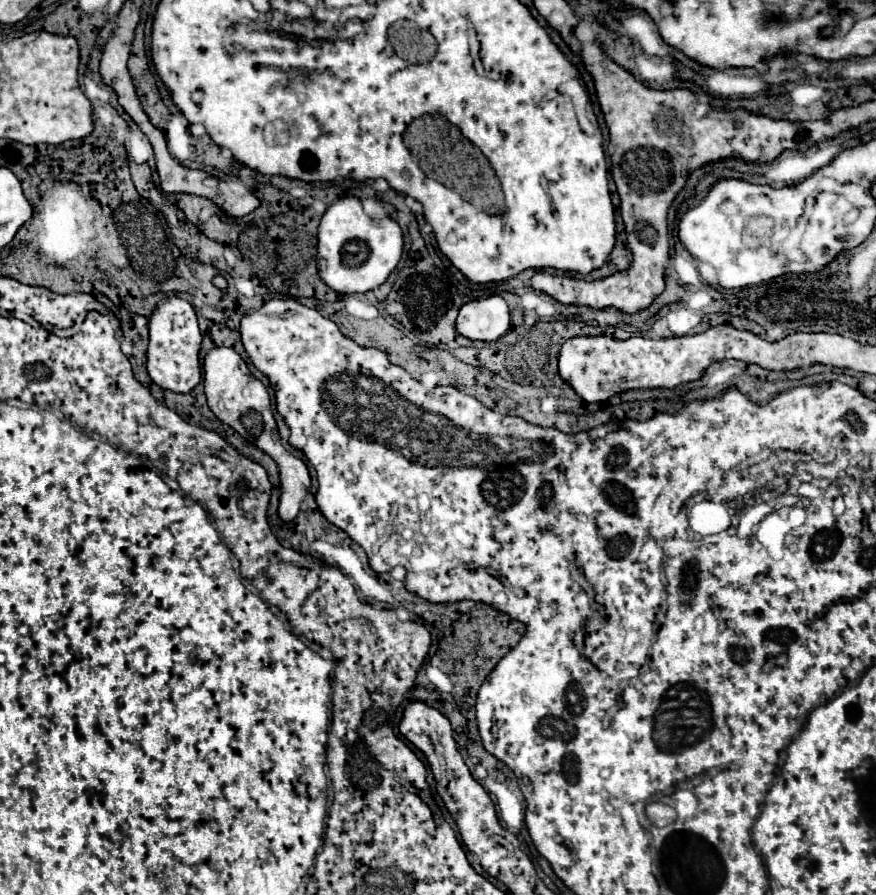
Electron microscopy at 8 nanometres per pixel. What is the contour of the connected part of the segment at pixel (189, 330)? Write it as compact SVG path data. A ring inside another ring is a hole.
M166 296L152 312L148 320L150 344L148 344L148 374L154 384L162 390L190 392L200 382L200 360L198 350L202 344L202 334L198 330L194 308L188 300L180 296Z

